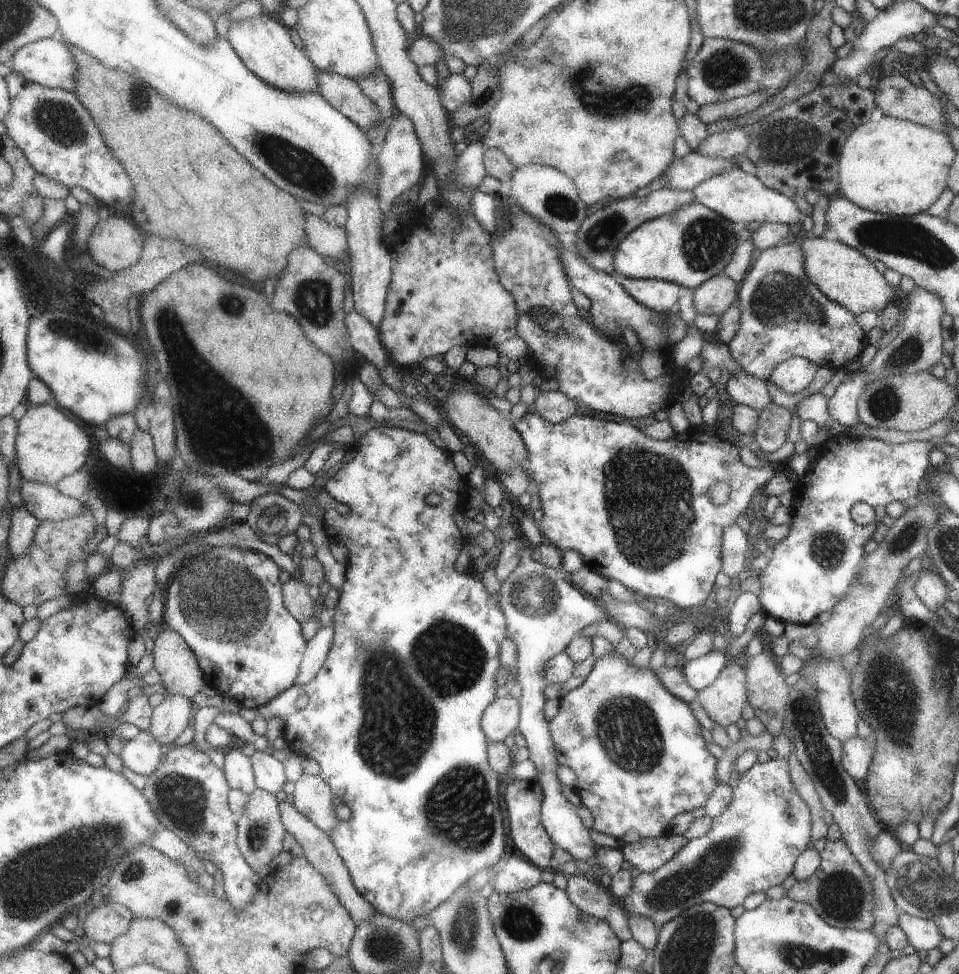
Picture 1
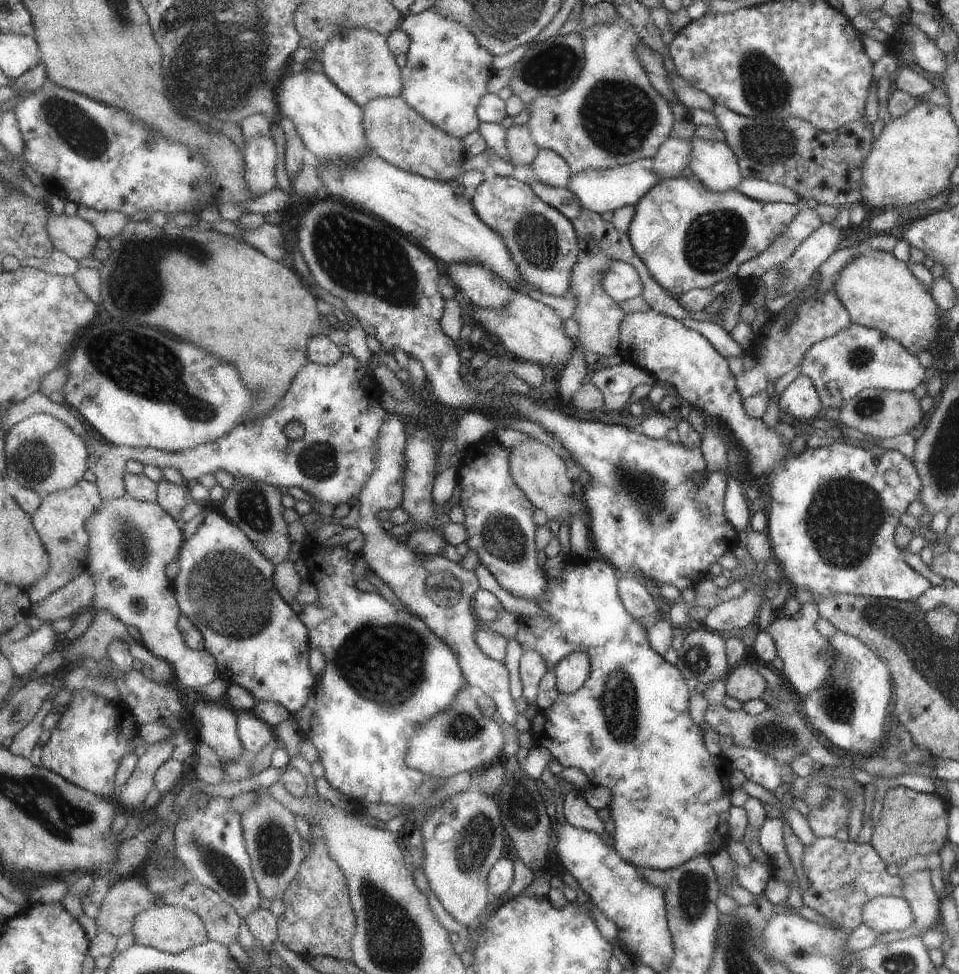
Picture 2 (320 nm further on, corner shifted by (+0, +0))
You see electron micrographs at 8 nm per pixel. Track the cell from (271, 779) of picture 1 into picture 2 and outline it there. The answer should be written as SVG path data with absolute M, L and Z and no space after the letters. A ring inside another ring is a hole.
M243 711L238 714L237 734L243 748L255 754L276 736L274 727L252 711Z

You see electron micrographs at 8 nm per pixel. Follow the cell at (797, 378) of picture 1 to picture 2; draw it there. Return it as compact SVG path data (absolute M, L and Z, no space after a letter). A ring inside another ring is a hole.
M798 375L775 397L778 399L780 412L787 413L801 422L810 422L824 412L814 386L803 375Z

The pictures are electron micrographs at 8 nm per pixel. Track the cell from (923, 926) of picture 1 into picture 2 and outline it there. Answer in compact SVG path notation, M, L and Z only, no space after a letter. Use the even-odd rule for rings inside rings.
M877 895L861 905L861 923L878 933L906 929L913 920L907 901L901 897Z

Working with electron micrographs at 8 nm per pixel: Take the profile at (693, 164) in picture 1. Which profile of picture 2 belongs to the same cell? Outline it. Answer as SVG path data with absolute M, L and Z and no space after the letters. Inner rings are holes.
M633 161L627 165L610 169L592 168L582 170L577 174L573 174L568 187L573 191L573 194L576 194L577 200L586 209L605 214L605 212L614 213L623 206L634 205L640 199L640 196L658 180L658 175L648 171L640 162Z

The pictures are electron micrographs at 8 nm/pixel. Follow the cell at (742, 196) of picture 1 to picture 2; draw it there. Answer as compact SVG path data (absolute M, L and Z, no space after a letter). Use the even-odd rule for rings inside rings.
M690 139L688 167L699 182L713 192L735 189L741 175L738 160L724 142Z

